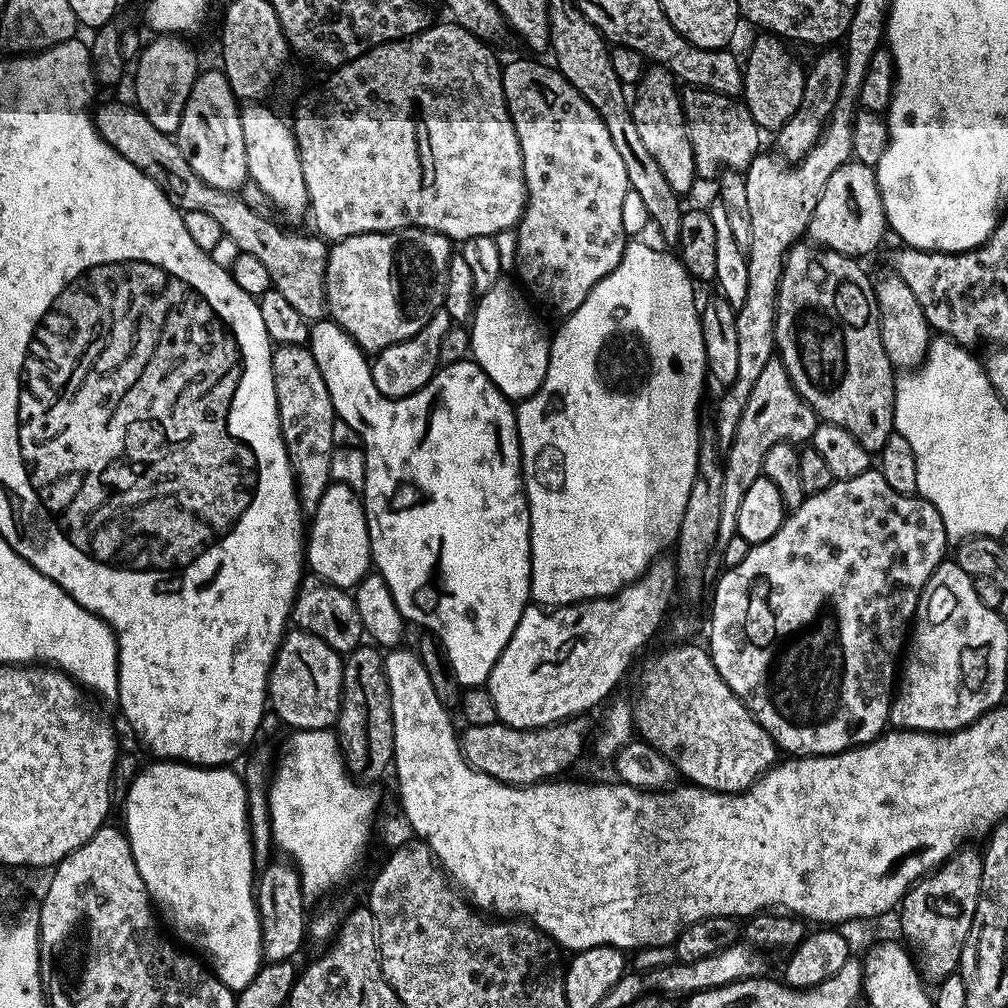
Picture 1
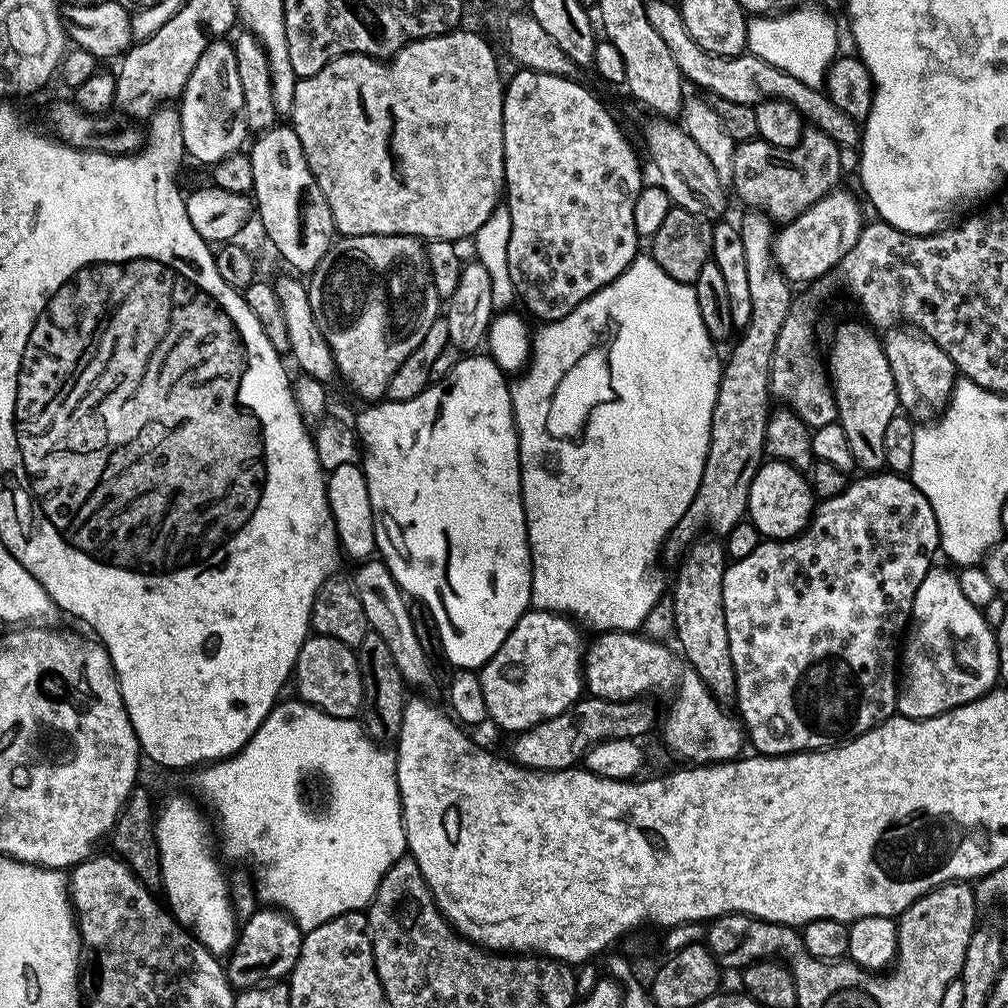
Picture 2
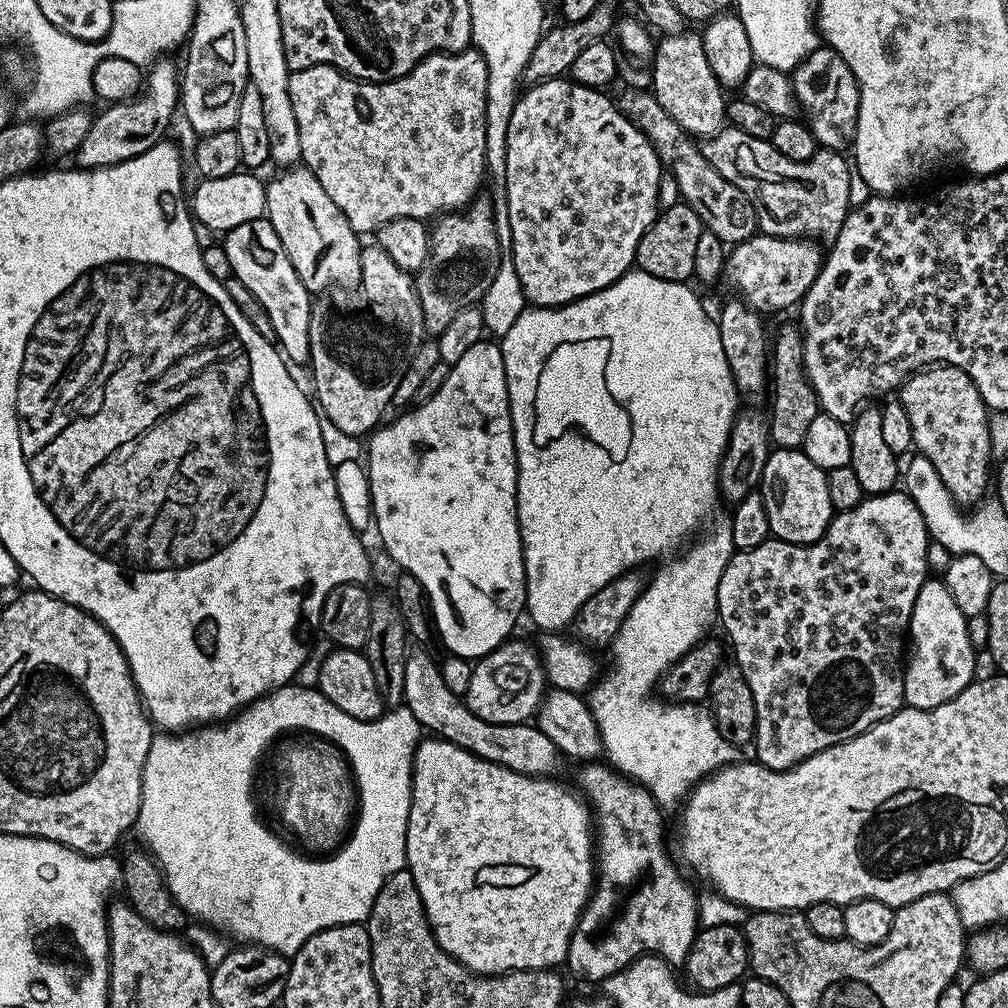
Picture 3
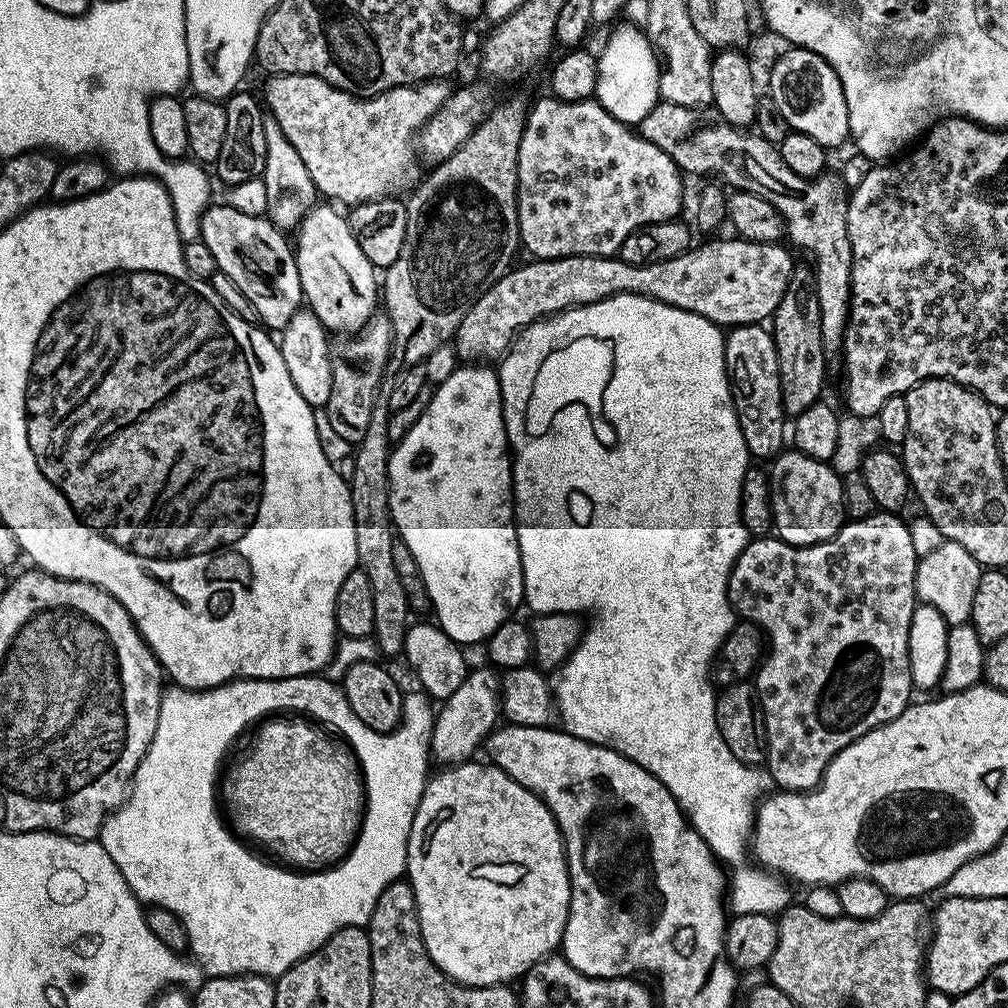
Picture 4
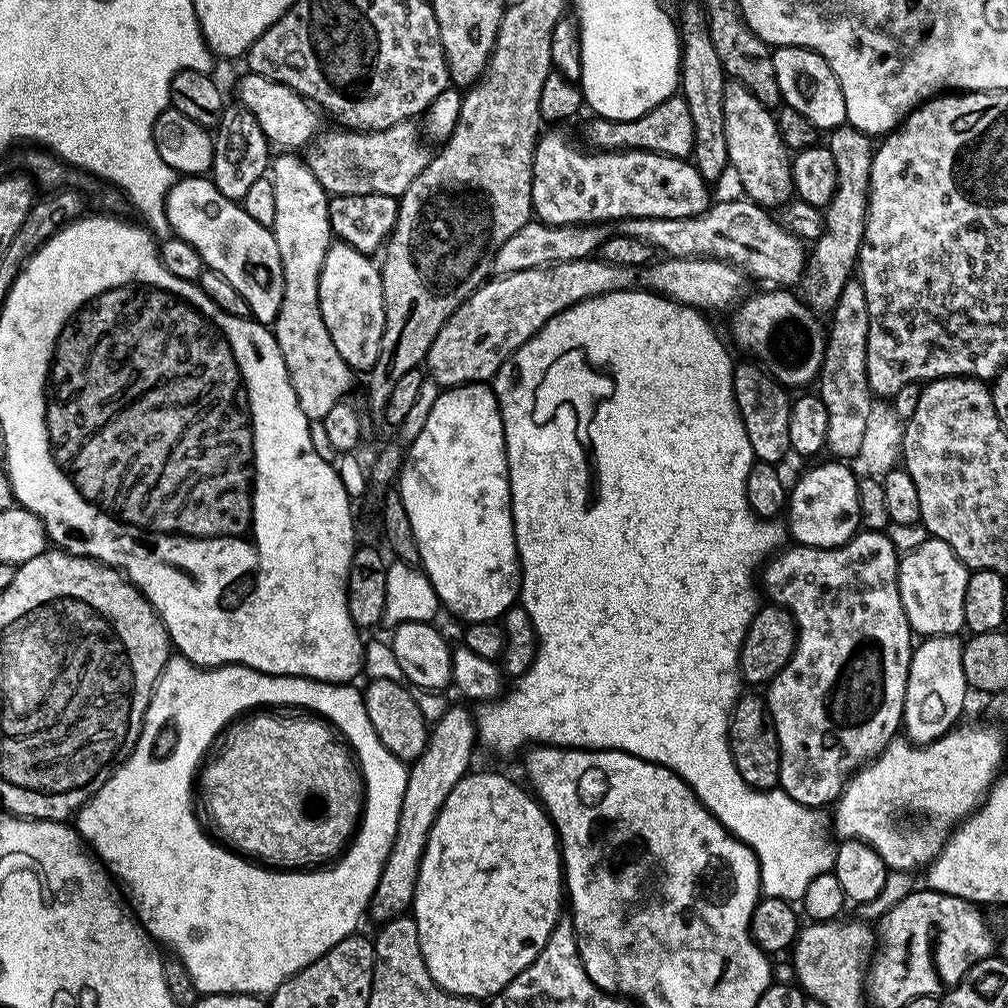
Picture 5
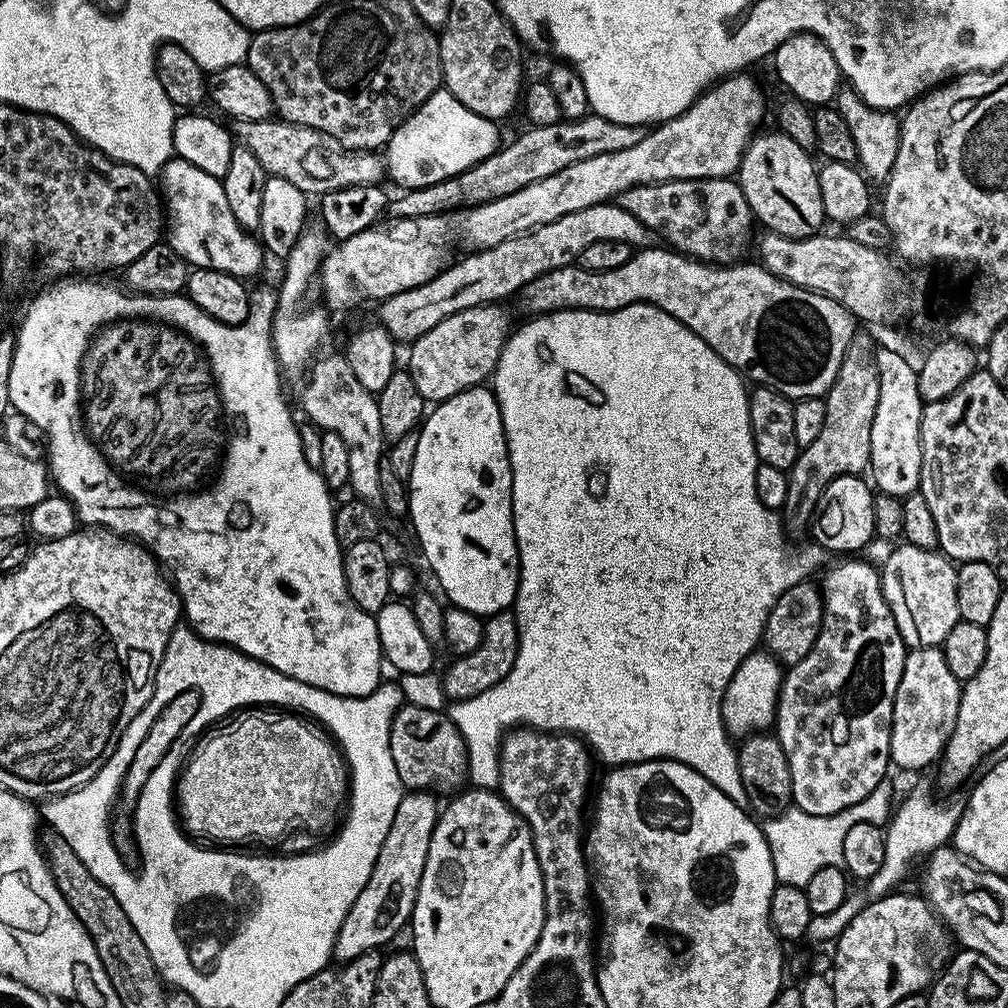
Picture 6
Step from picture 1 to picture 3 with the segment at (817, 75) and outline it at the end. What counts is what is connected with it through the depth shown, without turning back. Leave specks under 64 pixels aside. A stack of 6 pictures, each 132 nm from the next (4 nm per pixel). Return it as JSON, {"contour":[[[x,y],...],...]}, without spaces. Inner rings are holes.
{"contour":[[[731,126],[703,141],[704,157],[756,207],[758,228],[765,236],[815,238],[831,242],[838,238],[842,222],[850,211],[854,172],[836,150],[817,150],[806,162],[794,162],[774,150],[771,140],[750,138]]]}

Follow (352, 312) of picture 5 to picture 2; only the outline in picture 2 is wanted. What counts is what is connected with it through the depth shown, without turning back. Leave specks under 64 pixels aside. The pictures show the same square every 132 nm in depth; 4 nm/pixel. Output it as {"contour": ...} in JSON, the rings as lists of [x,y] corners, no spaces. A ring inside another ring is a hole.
{"contour":[[[291,126],[267,128],[250,144],[248,157],[254,166],[254,208],[276,252],[300,274],[311,274],[334,243],[330,206],[302,154],[302,142]]]}

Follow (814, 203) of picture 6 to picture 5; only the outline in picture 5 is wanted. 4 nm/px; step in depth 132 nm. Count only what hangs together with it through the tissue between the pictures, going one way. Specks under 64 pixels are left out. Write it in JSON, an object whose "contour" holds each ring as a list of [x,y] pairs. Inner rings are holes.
{"contour":[[[729,79],[724,86],[722,110],[728,162],[731,171],[736,171],[736,176],[744,187],[743,195],[769,210],[787,204],[794,196],[792,156],[789,148],[782,142],[773,109],[758,102],[758,98],[754,98],[754,94],[746,90],[746,86]]]}

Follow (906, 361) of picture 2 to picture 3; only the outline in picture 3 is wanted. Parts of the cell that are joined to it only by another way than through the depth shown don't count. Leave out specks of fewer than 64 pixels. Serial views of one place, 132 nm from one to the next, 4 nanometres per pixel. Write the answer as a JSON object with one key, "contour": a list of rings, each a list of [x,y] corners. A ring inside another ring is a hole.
{"contour":[[[949,364],[929,366],[912,373],[898,389],[900,405],[910,414],[912,448],[938,470],[942,486],[957,505],[976,506],[985,499],[994,472],[990,409],[974,382]]]}

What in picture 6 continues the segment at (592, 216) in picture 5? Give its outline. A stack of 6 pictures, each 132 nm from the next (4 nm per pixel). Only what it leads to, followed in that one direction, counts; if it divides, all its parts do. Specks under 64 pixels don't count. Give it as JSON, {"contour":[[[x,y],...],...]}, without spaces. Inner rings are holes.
{"contour":[[[732,178],[639,184],[622,193],[618,203],[657,237],[665,236],[675,251],[705,262],[727,266],[739,261],[752,236],[752,211],[739,183]]]}

